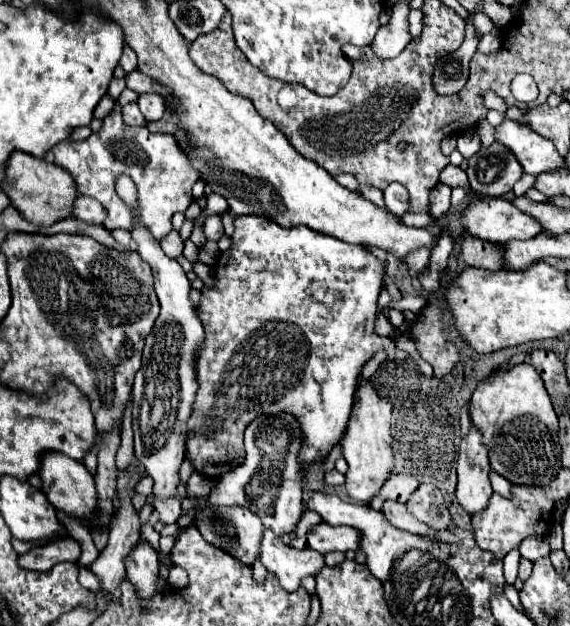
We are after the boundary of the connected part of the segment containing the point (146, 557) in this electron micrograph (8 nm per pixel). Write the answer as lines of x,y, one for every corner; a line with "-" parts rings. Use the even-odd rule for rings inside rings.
142,540
136,544
124,560
126,574
130,582
136,586
138,596
150,598
156,594
156,580
158,580
158,554
150,546
150,542

